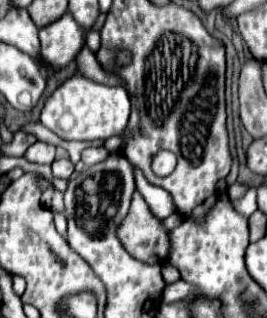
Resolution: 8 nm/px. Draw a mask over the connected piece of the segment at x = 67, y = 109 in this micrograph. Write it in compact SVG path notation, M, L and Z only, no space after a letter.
M76 73L68 77L42 107L40 121L64 141L94 141L120 135L130 117L130 99L124 87L108 87Z

